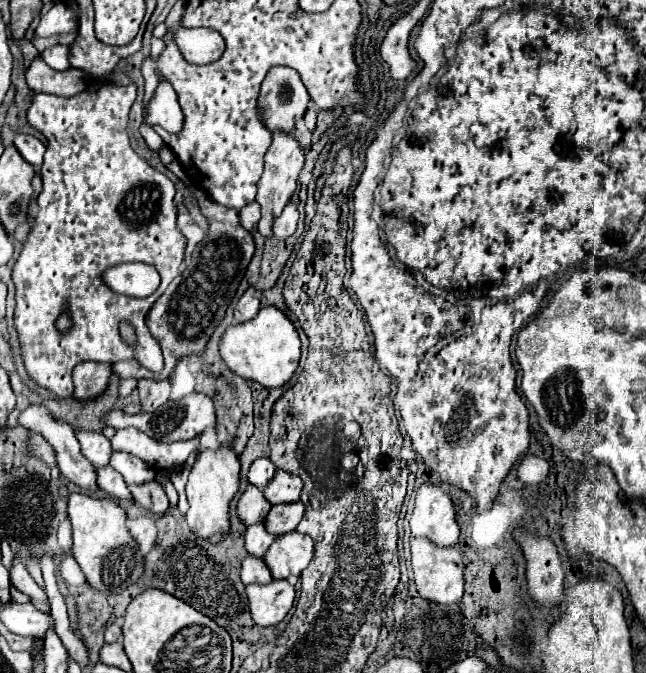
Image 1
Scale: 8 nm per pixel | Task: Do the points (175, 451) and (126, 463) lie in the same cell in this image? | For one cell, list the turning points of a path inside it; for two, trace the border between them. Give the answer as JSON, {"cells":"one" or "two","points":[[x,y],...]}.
{"cells":"two","points":[[113,451],[129,452],[134,456],[138,456],[138,458],[144,460],[146,464],[150,464],[150,466],[156,471]]}

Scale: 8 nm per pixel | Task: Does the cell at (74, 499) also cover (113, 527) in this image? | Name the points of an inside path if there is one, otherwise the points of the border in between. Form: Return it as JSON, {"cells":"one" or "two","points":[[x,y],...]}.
{"cells":"one","points":[[96,511]]}

